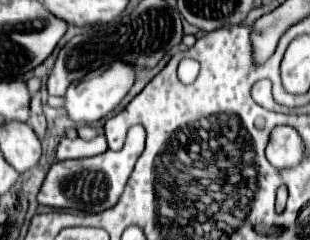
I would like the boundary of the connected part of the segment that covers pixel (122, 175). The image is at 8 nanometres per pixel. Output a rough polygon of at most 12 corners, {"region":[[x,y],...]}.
{"region":[[133,125],[121,151],[55,163],[39,191],[53,209],[117,205],[145,149]]}

